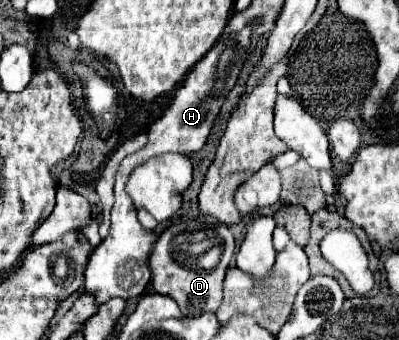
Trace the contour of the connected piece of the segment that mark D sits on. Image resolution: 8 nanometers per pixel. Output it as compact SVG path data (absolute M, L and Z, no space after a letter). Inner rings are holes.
M220 225L216 227L216 231L214 227L208 227L206 233L198 231L196 237L198 239L190 241L186 247L182 247L182 251L174 249L174 257L170 257L170 227L168 227L156 241L150 257L154 291L172 297L178 303L184 317L198 317L204 311L218 309L218 305L222 303L222 281L236 251L236 241L228 227Z

